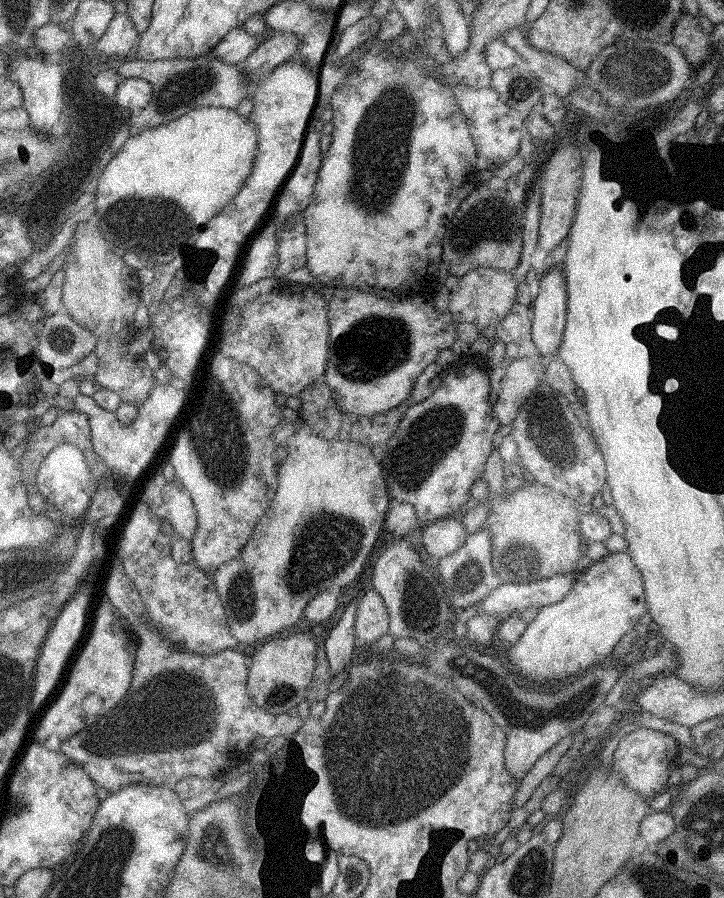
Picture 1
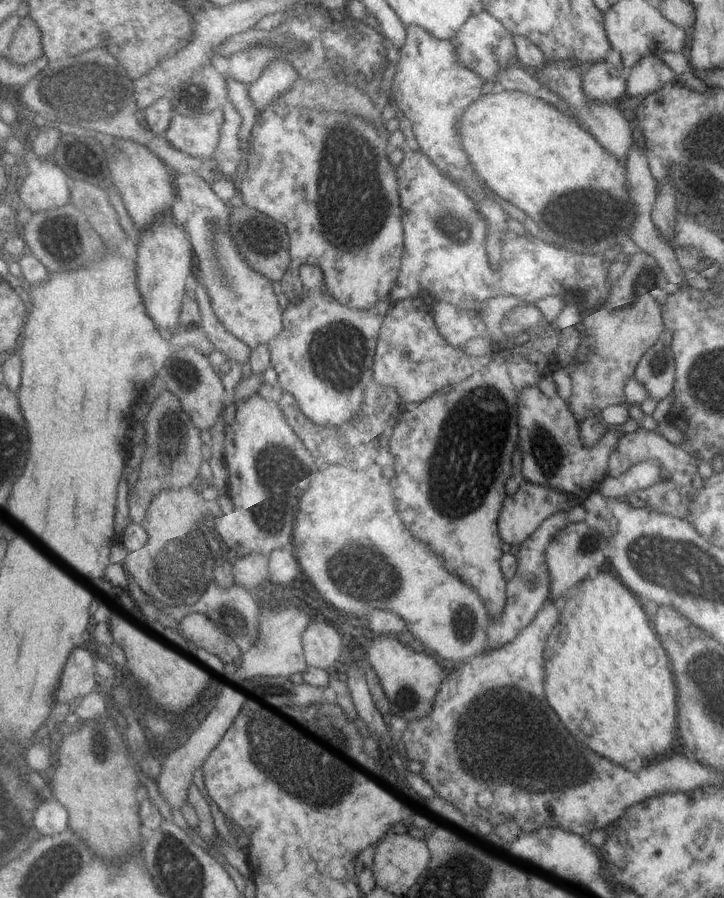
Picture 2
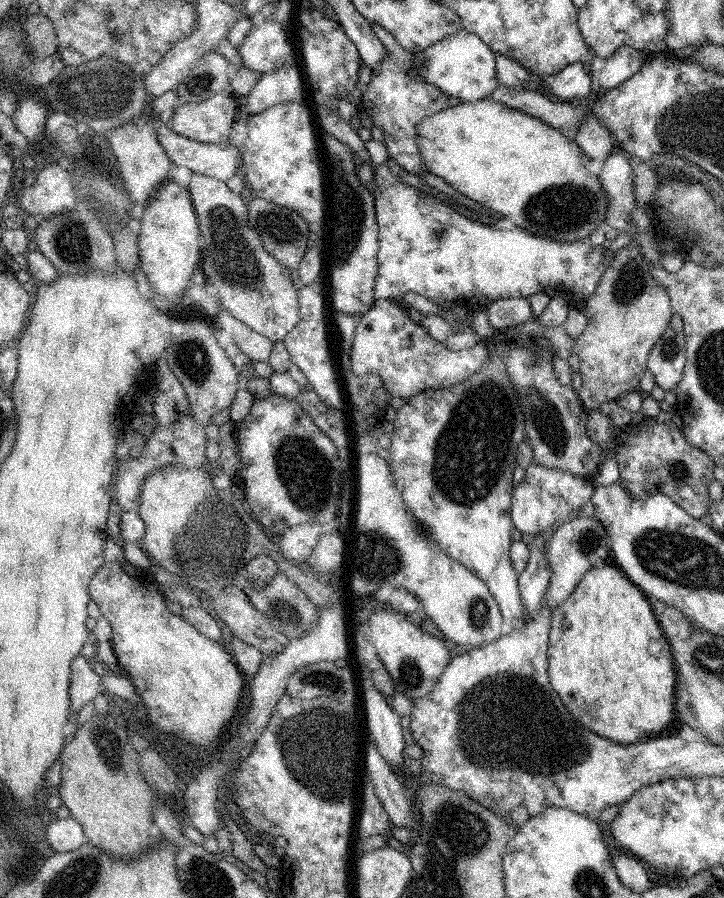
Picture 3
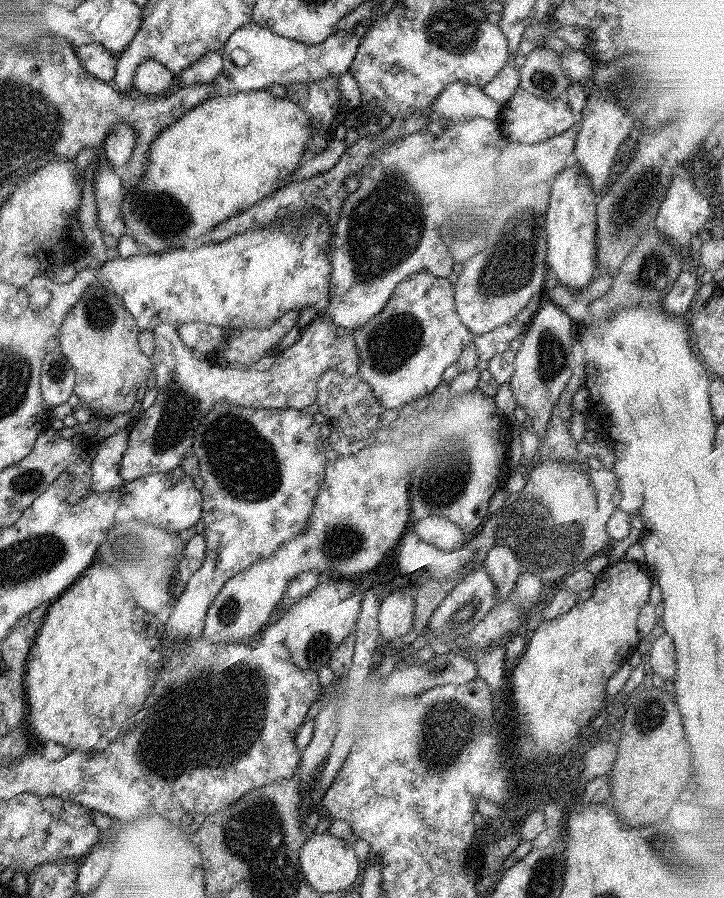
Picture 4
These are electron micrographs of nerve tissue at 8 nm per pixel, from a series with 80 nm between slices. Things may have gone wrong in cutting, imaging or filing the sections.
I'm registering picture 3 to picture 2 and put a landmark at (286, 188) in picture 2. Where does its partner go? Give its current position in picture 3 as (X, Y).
(298, 178)

